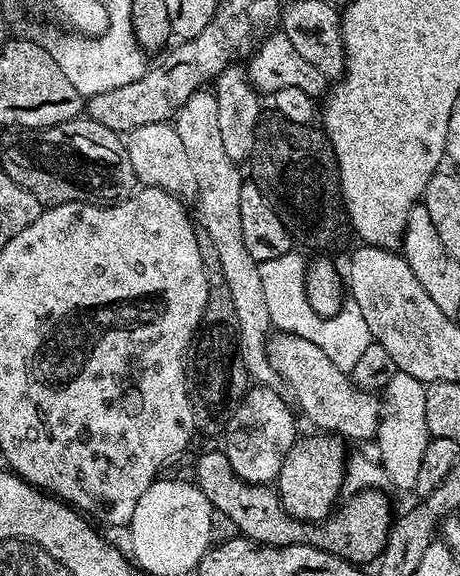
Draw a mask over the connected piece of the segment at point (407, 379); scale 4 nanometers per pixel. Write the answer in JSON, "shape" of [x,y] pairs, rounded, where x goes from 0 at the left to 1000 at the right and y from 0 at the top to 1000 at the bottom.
{"shape":[[[859,642],[852,658],[830,677],[817,753],[826,783],[822,800],[841,837],[865,849],[896,849],[915,837],[922,783],[928,781],[928,769],[937,760],[924,726],[926,670],[924,663],[904,658],[902,653]]]}

